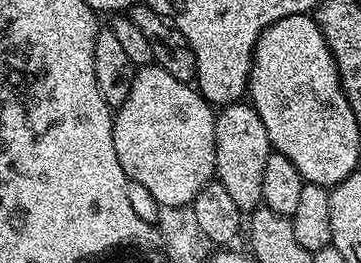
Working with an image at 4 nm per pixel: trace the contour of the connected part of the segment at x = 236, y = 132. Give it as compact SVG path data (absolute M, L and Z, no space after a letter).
M246 101L231 102L216 113L215 178L225 186L243 216L250 216L263 206L261 179L272 152L269 132L265 132L261 116Z

